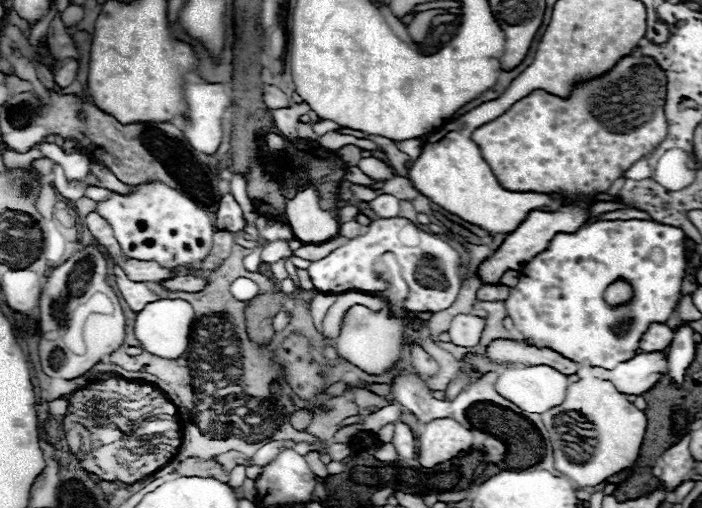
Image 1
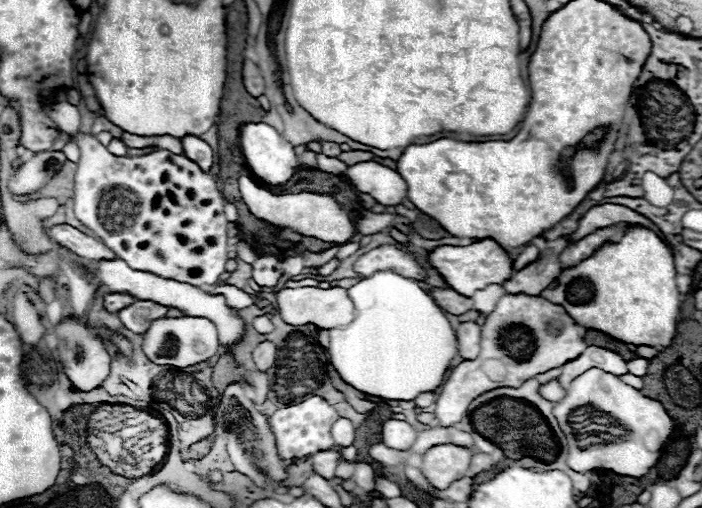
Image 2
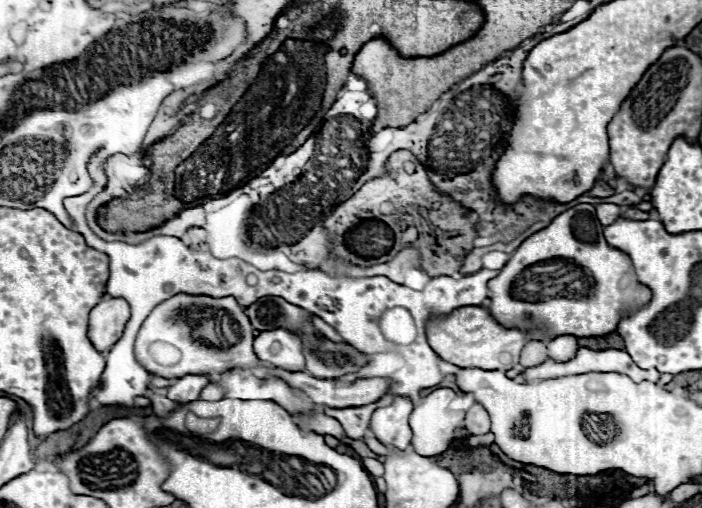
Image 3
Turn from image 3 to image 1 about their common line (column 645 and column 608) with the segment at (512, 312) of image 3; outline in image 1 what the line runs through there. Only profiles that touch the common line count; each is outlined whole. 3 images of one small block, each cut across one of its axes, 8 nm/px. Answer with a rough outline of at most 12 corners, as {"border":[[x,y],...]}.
{"border":[[628,280],[612,282],[606,288],[606,302],[616,308],[634,298]]}

